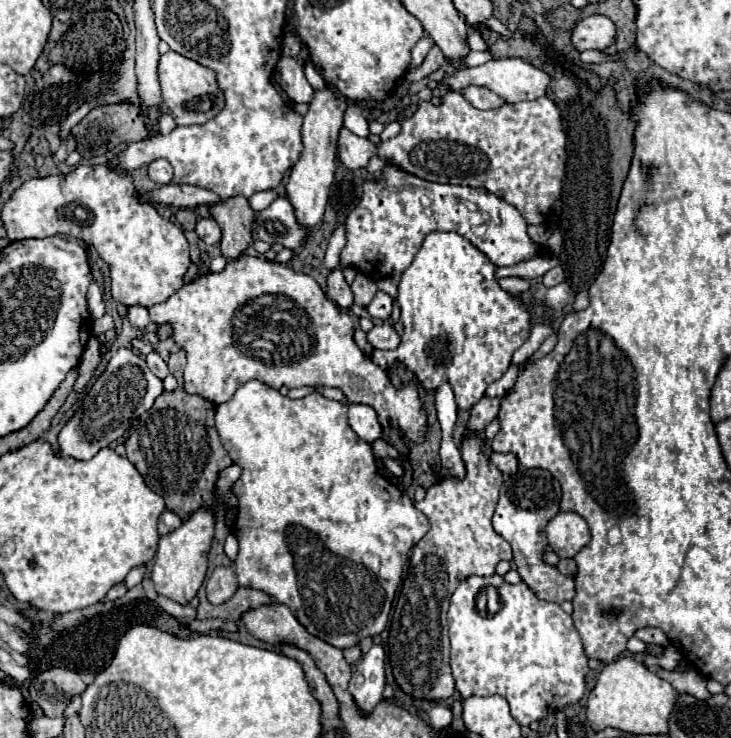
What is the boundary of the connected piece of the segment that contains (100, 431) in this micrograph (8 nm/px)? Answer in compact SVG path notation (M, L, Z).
M119 348L109 360L105 372L91 386L81 408L67 422L59 434L61 456L73 456L77 460L91 460L101 448L111 446L113 440L121 438L131 428L131 418L147 412L155 398L163 392L163 382L149 372L145 358L131 348Z

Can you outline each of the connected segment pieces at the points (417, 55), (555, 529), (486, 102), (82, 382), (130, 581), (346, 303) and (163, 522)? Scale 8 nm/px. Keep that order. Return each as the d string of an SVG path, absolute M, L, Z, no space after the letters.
M425 34L419 42L417 42L417 46L413 48L413 54L411 54L411 66L417 66L417 64L421 64L421 60L425 58L425 54L429 52L429 48L433 46L433 40Z
M559 512L549 520L545 532L551 550L559 558L573 558L591 540L587 522L575 512Z
M469 86L463 90L463 96L475 106L475 108L499 108L505 104L505 100L501 100L495 92L491 92L489 88L477 88L477 86Z
M93 336L93 338L87 342L85 352L83 352L83 356L81 356L81 362L79 362L81 372L79 372L79 378L77 378L77 382L75 382L75 392L77 392L77 394L87 386L87 382L91 380L91 376L93 376L93 372L97 370L99 362L101 362L101 344L99 344L99 340Z
M145 564L135 566L135 568L133 568L133 570L127 574L127 578L125 578L127 588L133 588L135 584L139 584L139 582L143 580L143 576L145 576L145 570L147 570L147 566L145 566Z
M335 268L327 276L327 296L337 302L341 308L351 308L353 306L353 292L349 284L343 278L341 268Z
M165 510L161 516L159 516L159 534L161 536L165 536L165 534L169 534L169 532L173 532L173 528L179 528L181 526L181 518L175 514L175 512L171 512L171 510Z

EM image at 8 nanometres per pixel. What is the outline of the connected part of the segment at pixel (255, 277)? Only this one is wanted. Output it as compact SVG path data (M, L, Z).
M241 254L239 258L229 260L221 272L207 272L185 284L167 302L149 308L149 314L151 322L155 324L171 324L175 346L185 350L185 390L189 394L197 394L213 404L223 404L231 400L235 390L249 380L259 380L275 390L279 390L281 386L329 386L343 390L349 402L373 406L383 426L395 424L411 440L423 440L425 414L413 382L403 388L395 388L387 372L365 358L365 354L353 340L355 324L351 314L337 308L323 294L319 284L307 274L297 274L289 266L263 260L259 256Z

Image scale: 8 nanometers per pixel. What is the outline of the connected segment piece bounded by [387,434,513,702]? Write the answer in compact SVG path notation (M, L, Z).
M467 434L461 444L461 456L467 468L465 478L443 478L427 490L423 502L415 502L431 528L413 546L409 560L409 576L397 596L393 622L389 630L389 662L397 686L423 700L447 700L455 692L455 680L449 666L449 634L447 608L457 584L473 574L491 576L499 560L511 560L511 546L493 526L491 516L497 506L503 474L483 456L483 440Z

